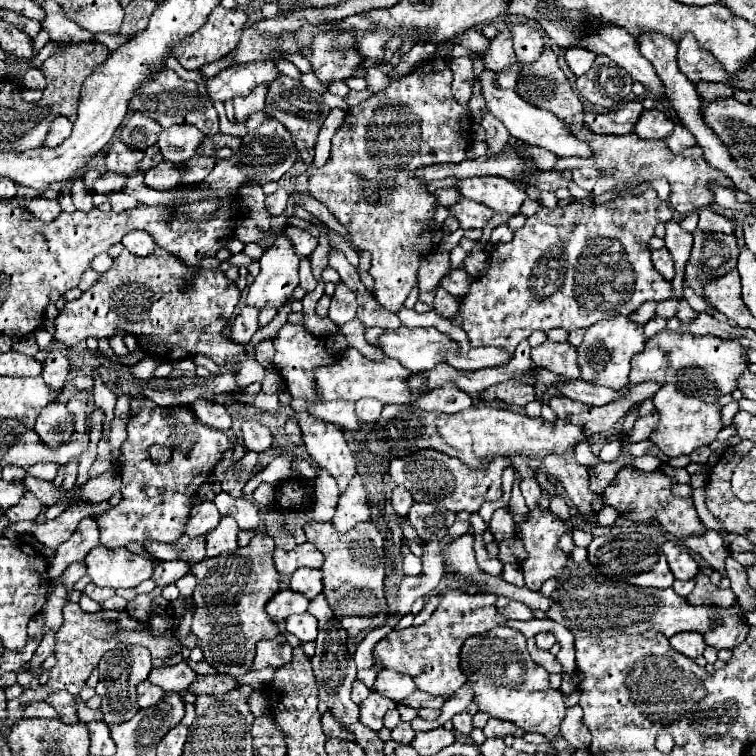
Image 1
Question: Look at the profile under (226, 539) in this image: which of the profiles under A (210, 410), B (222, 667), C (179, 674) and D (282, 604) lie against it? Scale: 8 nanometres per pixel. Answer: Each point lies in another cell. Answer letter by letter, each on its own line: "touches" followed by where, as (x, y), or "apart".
A: apart
B: touches (222, 554)
C: apart
D: apart

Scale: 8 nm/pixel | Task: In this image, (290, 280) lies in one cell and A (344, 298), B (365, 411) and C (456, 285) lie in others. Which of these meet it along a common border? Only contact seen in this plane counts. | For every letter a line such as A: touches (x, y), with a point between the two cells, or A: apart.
A: apart
B: apart
C: apart

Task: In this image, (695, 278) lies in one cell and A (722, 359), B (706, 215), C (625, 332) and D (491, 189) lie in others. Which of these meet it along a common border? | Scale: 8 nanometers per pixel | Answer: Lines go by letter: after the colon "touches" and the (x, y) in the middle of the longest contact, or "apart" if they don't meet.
A: apart
B: touches (714, 231)
C: apart
D: apart

